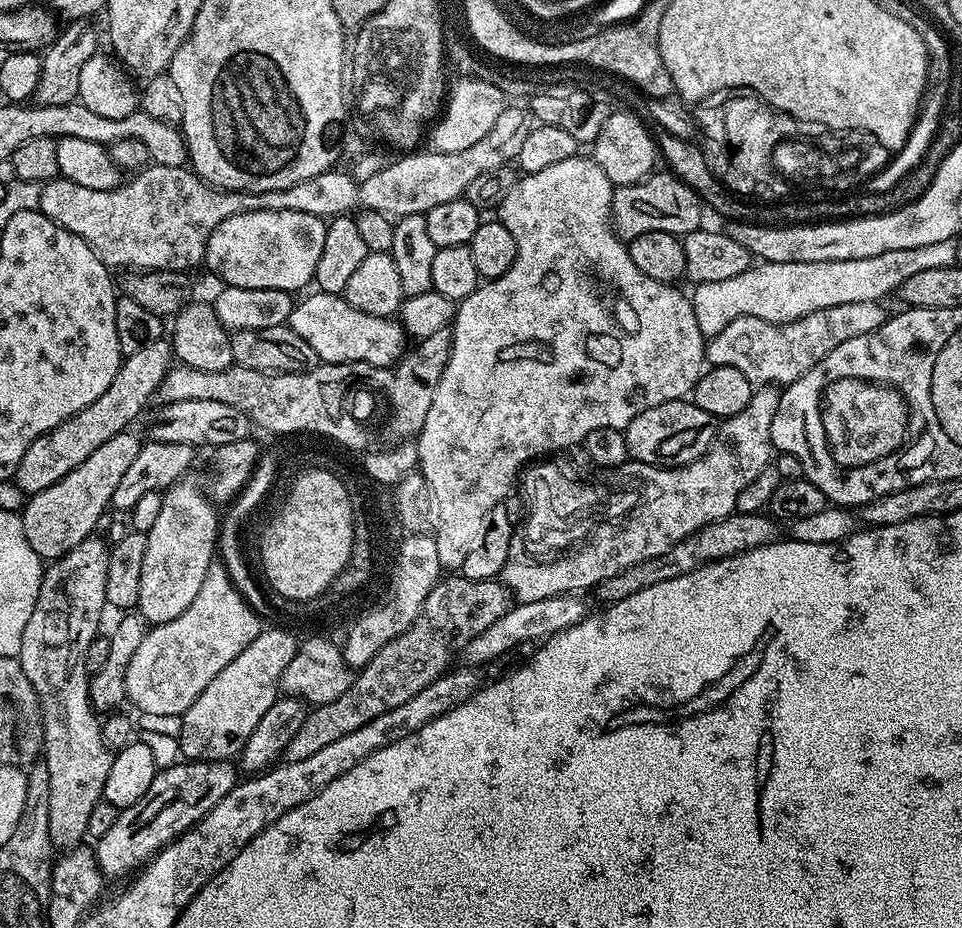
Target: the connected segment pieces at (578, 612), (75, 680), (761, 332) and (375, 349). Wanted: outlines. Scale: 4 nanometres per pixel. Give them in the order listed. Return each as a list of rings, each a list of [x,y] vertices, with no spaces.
[[[565,594],[551,596],[538,602],[513,603],[508,612],[502,614],[502,618],[498,618],[498,622],[494,622],[494,626],[482,630],[482,634],[475,636],[464,647],[463,663],[468,666],[477,666],[476,664],[482,664],[486,660],[496,660],[499,656],[506,655],[511,648],[518,647],[523,640],[540,642],[554,633],[571,628],[588,614],[588,609],[586,609],[586,604],[582,599],[584,598],[578,594]]]
[[[96,534],[86,537],[74,546],[74,550],[47,565],[44,581],[38,590],[38,602],[34,602],[34,614],[30,614],[26,630],[22,630],[22,646],[18,653],[22,670],[26,678],[30,678],[30,686],[34,686],[40,709],[44,712],[42,762],[50,774],[50,838],[56,850],[75,848],[83,841],[80,839],[88,836],[90,813],[104,799],[106,774],[110,774],[113,758],[88,695],[90,674],[86,670],[86,650],[90,650],[90,642],[101,631],[100,615],[106,609],[106,566],[110,544],[98,537]]]
[[[846,302],[846,306],[830,306],[789,324],[771,324],[749,316],[734,318],[726,330],[707,341],[706,360],[712,366],[725,364],[742,370],[753,386],[787,386],[818,366],[818,362],[822,362],[830,350],[842,346],[842,342],[878,330],[886,319],[884,306],[880,302]]]
[[[319,290],[313,293],[313,296],[308,296],[305,300],[297,299],[293,303],[287,325],[294,330],[294,334],[298,334],[298,338],[306,338],[306,342],[310,342],[310,350],[318,354],[321,362],[373,364],[386,368],[405,355],[406,329],[399,319],[366,314],[350,306],[343,295],[335,296]]]

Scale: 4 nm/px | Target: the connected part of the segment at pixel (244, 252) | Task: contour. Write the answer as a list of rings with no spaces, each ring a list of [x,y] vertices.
[[[250,210],[242,214],[234,214],[234,218],[226,218],[214,230],[214,234],[208,239],[208,254],[206,257],[207,267],[212,267],[218,275],[224,279],[223,283],[230,288],[249,288],[250,290],[286,290],[287,292],[299,293],[299,288],[313,283],[318,266],[318,258],[322,258],[322,242],[326,242],[327,223],[321,217],[314,214],[302,214],[298,210]]]

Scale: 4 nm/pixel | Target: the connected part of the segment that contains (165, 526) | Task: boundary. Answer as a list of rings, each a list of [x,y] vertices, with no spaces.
[[[178,482],[165,491],[161,497],[159,514],[147,536],[145,561],[142,562],[141,589],[137,611],[151,625],[165,624],[185,612],[206,578],[206,570],[214,562],[217,553],[220,521],[215,503],[198,487],[186,482]]]

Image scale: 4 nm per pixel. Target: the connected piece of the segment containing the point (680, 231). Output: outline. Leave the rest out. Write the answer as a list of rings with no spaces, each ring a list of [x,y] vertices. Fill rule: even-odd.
[[[660,171],[636,184],[622,185],[613,191],[612,227],[615,228],[621,240],[630,242],[642,234],[651,232],[665,232],[682,238],[687,232],[701,227],[702,201],[700,197],[694,189],[686,186],[671,172]]]

